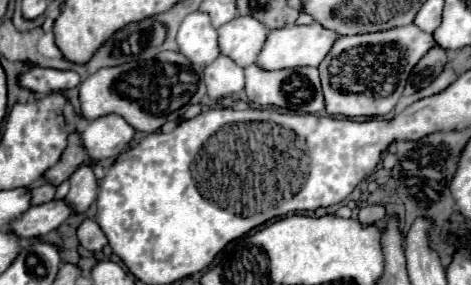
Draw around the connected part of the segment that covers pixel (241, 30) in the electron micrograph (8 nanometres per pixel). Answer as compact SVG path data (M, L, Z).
M237 17L219 27L219 49L237 65L247 67L257 61L269 33L271 29L265 29L255 17Z

